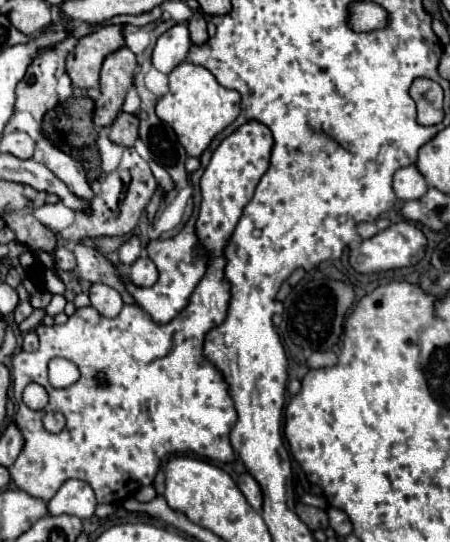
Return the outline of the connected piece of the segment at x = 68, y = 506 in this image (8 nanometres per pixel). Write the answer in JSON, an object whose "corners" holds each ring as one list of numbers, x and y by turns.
{"corners":[[69,479,47,503,51,515,75,515,79,519,89,519,95,515,95,493,89,483,79,479]]}

